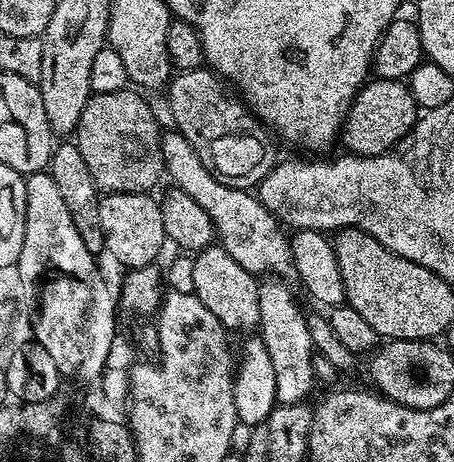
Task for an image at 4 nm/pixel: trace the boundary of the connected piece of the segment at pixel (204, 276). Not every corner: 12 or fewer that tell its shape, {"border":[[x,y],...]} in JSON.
{"border":[[221,244],[194,257],[193,293],[227,330],[260,319],[259,278]]}

